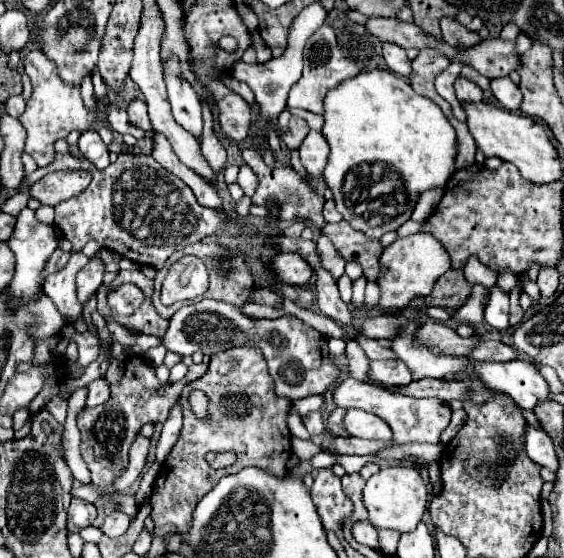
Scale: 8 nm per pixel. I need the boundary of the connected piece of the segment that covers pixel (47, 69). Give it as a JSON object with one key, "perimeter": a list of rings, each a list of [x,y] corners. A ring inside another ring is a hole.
{"perimeter":[[[32,50],[24,58],[24,72],[32,80],[32,96],[26,102],[26,110],[20,116],[22,126],[28,132],[24,152],[28,152],[38,166],[46,166],[50,158],[54,156],[54,142],[60,138],[66,138],[72,130],[86,132],[92,128],[92,124],[98,120],[98,104],[94,110],[88,110],[84,106],[84,100],[80,96],[80,86],[68,84],[58,76],[54,60],[50,60],[42,50]]]}

